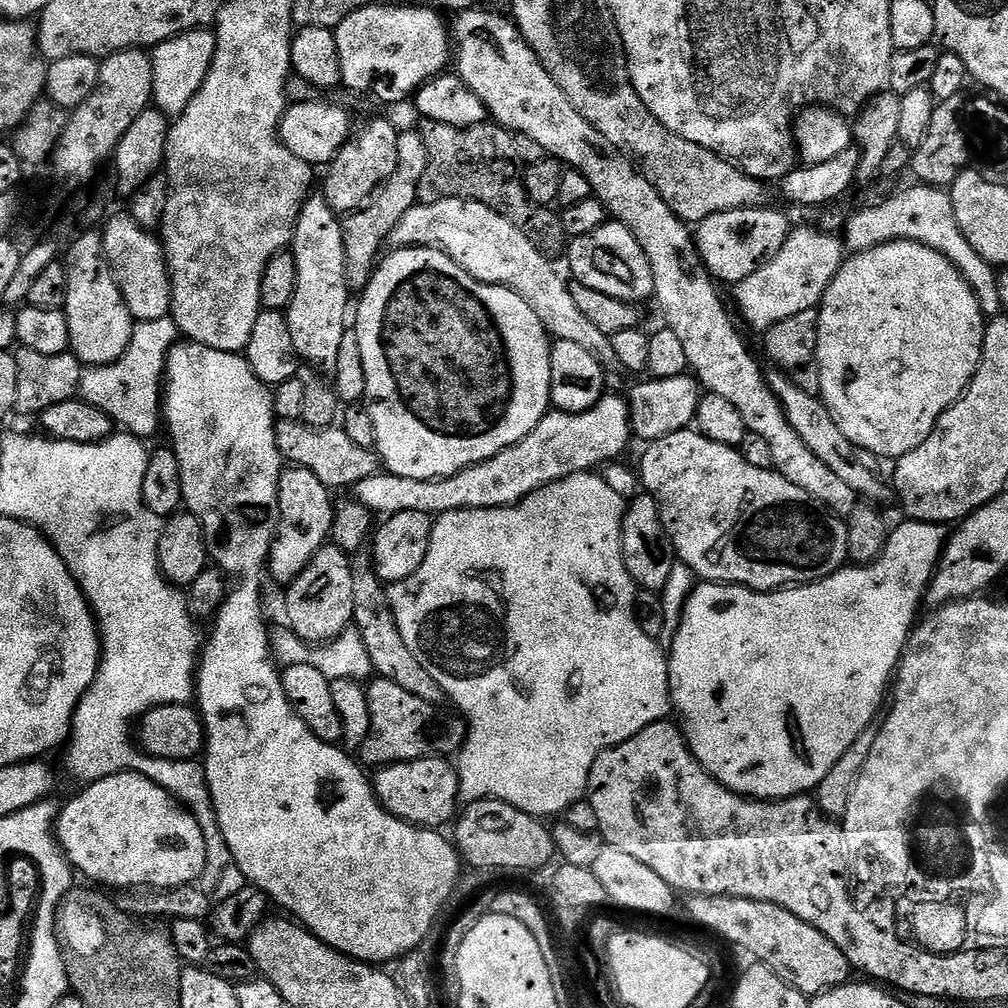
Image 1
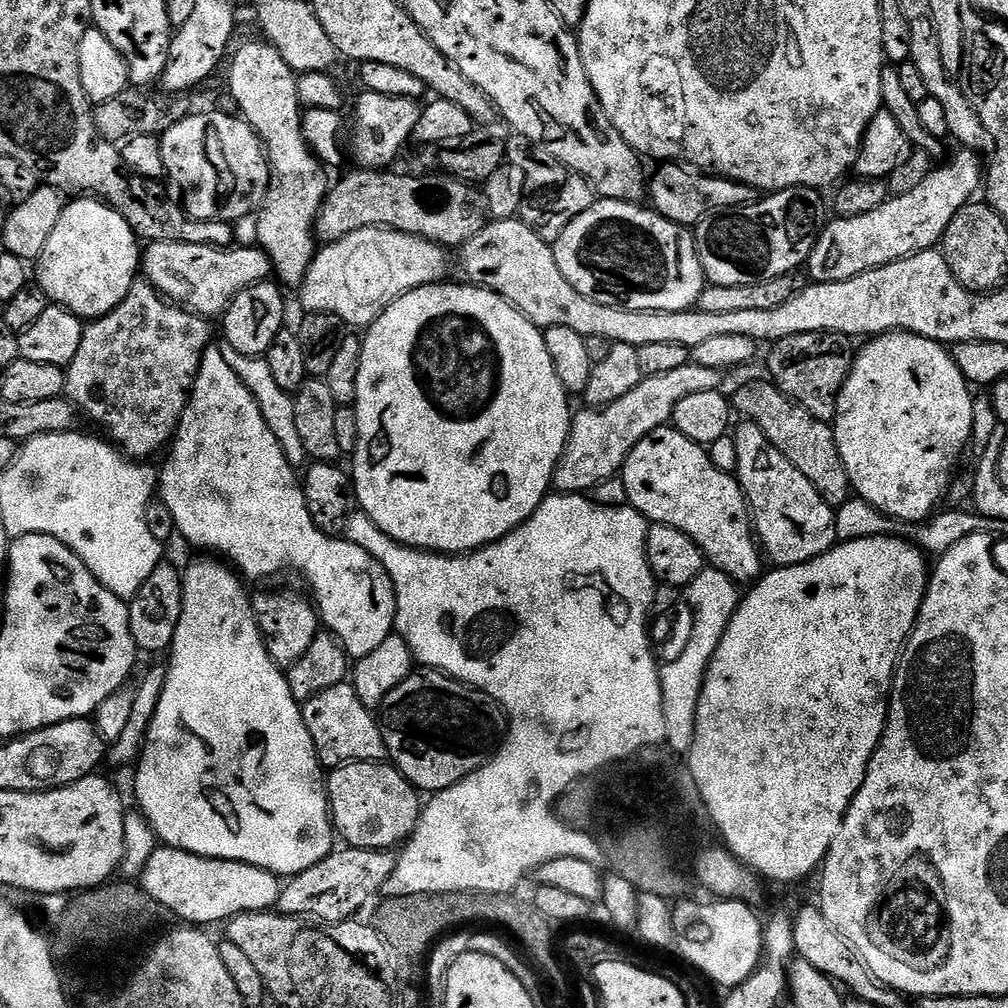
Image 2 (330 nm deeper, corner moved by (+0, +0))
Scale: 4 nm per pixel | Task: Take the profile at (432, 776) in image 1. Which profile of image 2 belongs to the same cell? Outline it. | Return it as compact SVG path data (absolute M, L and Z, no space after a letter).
M391 763L342 764L327 773L326 787L335 835L353 848L395 849L407 841L420 821L421 793Z

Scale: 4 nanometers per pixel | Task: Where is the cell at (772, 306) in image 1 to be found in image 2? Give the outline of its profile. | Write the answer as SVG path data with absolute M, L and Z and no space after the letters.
M967 150L957 153L952 164L929 172L926 182L910 190L910 194L893 196L878 206L878 210L870 210L870 214L829 219L806 265L811 279L818 284L842 282L872 268L904 260L915 252L935 249L943 241L946 226L950 226L954 214L969 204L979 188L981 191L986 176L982 164L980 168L981 157L977 153Z

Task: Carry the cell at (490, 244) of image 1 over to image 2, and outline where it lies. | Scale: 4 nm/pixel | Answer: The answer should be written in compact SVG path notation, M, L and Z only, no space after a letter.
M363 228L333 244L324 244L312 259L306 278L298 286L300 304L305 313L329 312L338 314L344 323L356 330L367 329L399 296L413 292L423 284L434 284L445 279L449 253L443 247L421 236L395 232L392 228Z

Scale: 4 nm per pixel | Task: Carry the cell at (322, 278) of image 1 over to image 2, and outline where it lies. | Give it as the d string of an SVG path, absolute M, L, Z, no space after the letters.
M263 39L252 40L235 52L236 49L226 64L226 88L238 102L240 116L260 137L270 161L268 193L264 195L254 216L255 243L268 256L275 279L281 285L299 286L306 278L318 251L314 229L316 215L320 213L320 206L328 195L329 173L325 165L313 155L300 131L302 105L296 85L297 73L284 61L282 54L278 54L275 46Z

